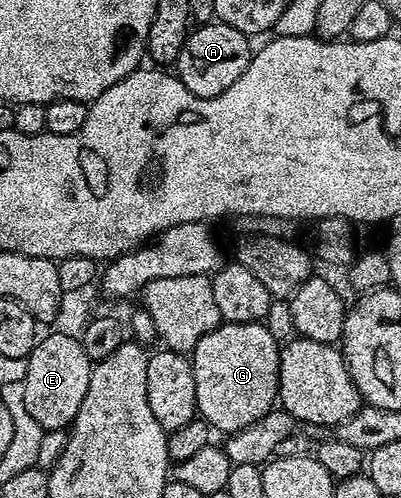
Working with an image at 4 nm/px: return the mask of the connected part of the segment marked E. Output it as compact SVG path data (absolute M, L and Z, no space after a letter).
M68 334L43 335L27 360L24 403L28 413L45 431L67 429L84 402L93 369L93 363L80 340L75 335L72 337Z

